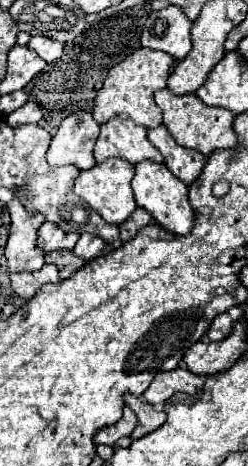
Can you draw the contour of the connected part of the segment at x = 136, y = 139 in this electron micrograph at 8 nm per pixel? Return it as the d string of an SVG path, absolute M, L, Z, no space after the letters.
M117 117L101 125L101 133L95 143L95 161L103 163L109 157L127 159L131 165L145 159L163 163L161 153L147 139L147 129L135 125L131 119Z

